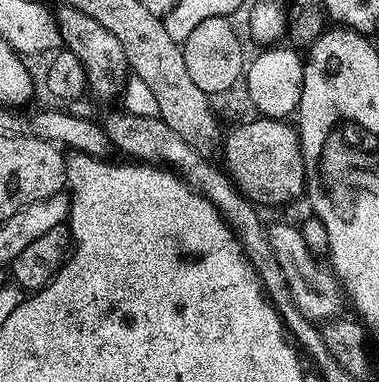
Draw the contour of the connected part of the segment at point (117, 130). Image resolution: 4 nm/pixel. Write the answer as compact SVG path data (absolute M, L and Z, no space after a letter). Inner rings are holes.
M116 110L107 121L101 124L104 134L112 149L117 153L124 152L124 157L135 162L144 162L156 166L166 166L175 175L180 176L190 188L195 189L210 202L213 207L223 215L224 220L231 225L231 233L239 240L239 245L243 248L243 255L255 269L255 275L266 295L269 297L275 312L278 313L279 320L285 325L286 331L292 336L295 335L294 343L307 351L306 358L312 365L319 361L319 358L330 358L330 354L323 341L320 329L312 321L297 310L293 302L287 284L281 274L281 266L277 263L277 256L273 254L269 228L263 225L263 220L259 217L260 209L252 204L234 183L222 171L219 172L210 164L208 157L189 146L185 138L181 138L160 116L153 118L141 118L137 114L129 114L122 110Z

